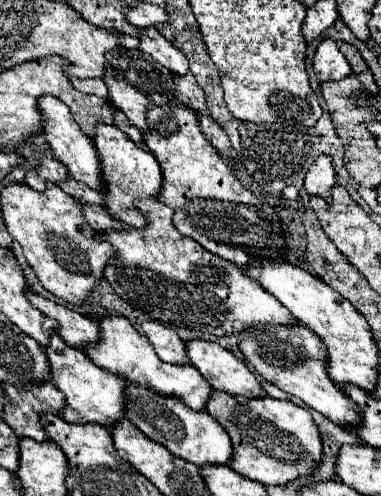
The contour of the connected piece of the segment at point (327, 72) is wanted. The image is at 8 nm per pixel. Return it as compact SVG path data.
M325 38L317 50L315 50L315 74L317 80L341 80L345 76L351 74L351 66L347 66L347 60L343 58L343 54L339 54L339 48L335 44L335 40Z

